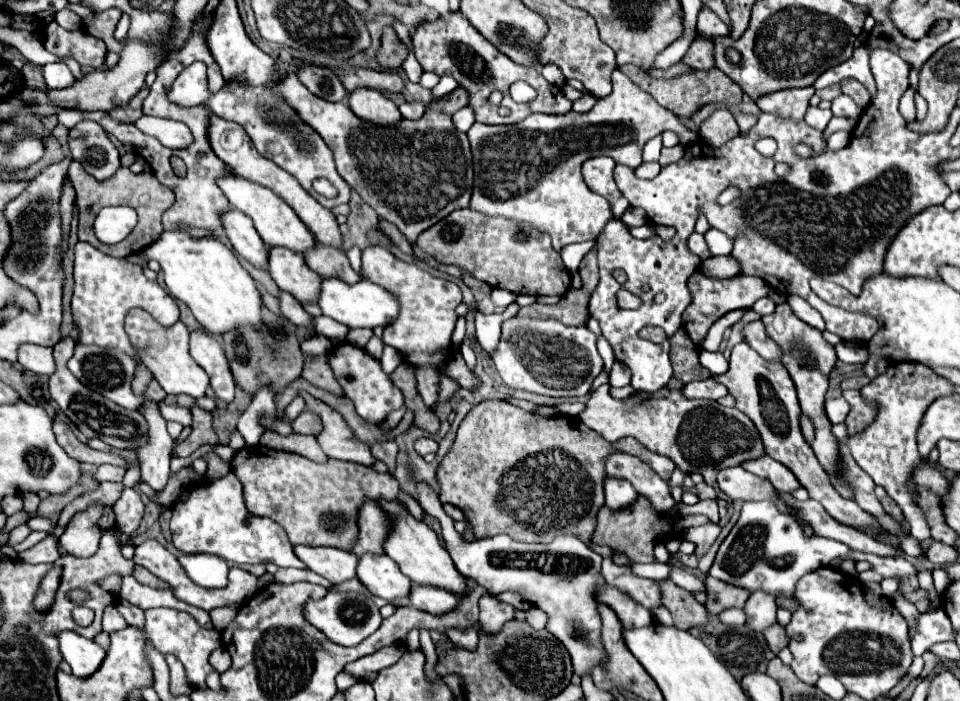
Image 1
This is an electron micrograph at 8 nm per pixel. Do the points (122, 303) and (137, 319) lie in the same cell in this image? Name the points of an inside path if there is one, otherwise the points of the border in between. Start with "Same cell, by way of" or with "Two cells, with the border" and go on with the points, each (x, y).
Two cells, with the border (138, 347), (130, 340), (128, 333), (125, 331), (125, 319), (128, 312), (141, 308), (148, 312), (148, 314), (151, 314), (152, 318), (164, 328)

